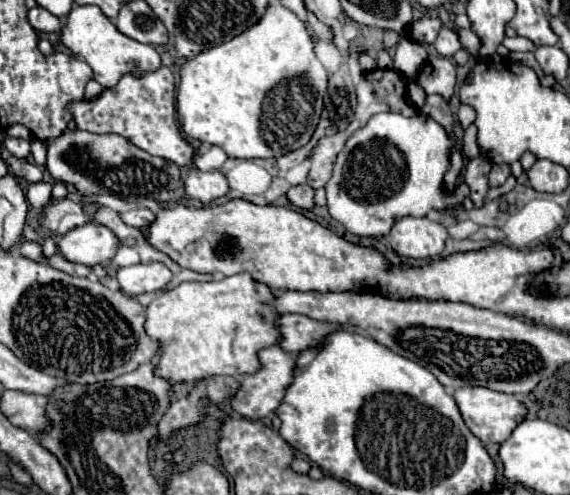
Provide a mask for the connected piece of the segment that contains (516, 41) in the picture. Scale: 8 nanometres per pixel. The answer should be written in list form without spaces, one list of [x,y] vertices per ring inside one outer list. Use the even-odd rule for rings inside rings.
[[[506,37],[502,45],[506,45],[508,51],[534,51],[536,49],[536,45],[530,39],[524,39],[524,37],[514,37],[514,39]]]

